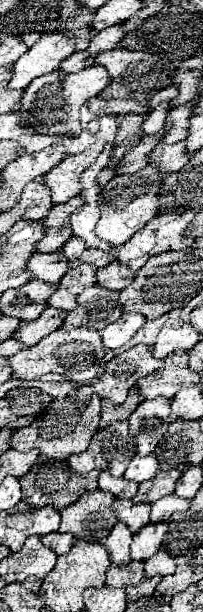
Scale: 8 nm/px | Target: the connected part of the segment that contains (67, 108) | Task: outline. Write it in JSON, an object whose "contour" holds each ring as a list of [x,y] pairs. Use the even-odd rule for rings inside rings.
{"contour":[[[92,65],[86,67],[78,73],[60,73],[60,71],[52,71],[44,77],[34,79],[22,93],[22,101],[20,101],[20,109],[16,111],[24,125],[24,131],[34,131],[34,133],[44,133],[44,135],[68,135],[68,137],[76,137],[80,135],[80,107],[84,105],[86,99],[98,95],[106,85],[110,83],[110,75],[106,73],[106,69],[102,69],[100,65]]]}

